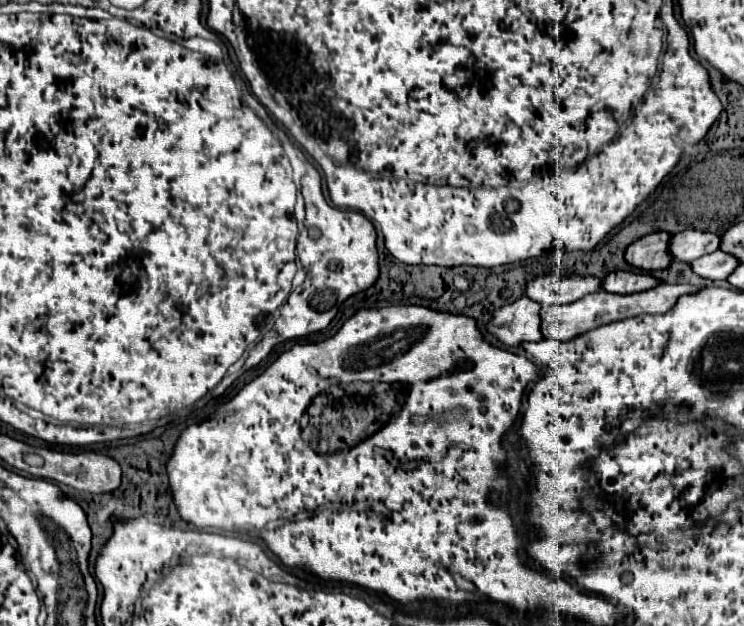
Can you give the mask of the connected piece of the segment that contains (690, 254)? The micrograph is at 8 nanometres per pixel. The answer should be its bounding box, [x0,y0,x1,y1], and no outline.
[670,229,720,263]

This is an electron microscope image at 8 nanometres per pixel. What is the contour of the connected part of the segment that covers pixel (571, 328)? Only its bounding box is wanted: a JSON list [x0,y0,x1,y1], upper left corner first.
[544,283,704,341]

